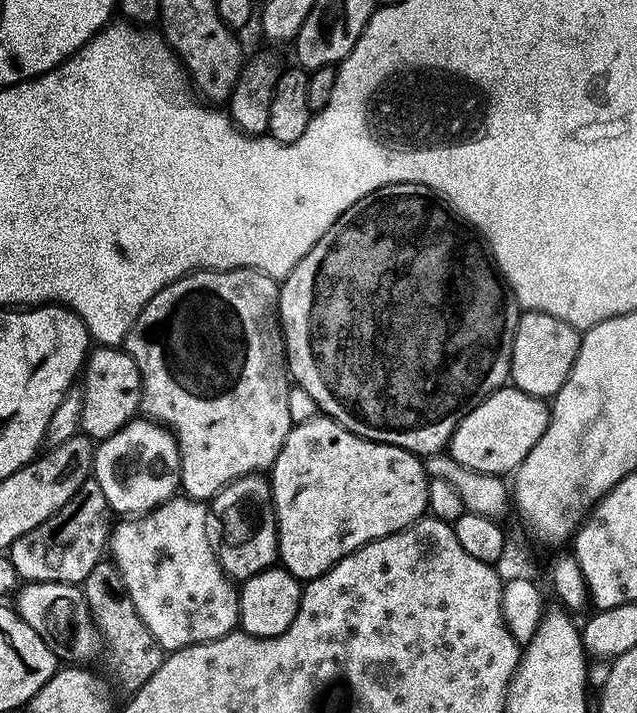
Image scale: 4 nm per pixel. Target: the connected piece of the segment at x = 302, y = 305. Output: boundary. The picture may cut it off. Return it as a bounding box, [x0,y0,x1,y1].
[278,184,514,454]

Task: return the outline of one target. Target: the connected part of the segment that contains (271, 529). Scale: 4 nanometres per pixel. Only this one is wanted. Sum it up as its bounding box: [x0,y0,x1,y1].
[214,474,278,577]

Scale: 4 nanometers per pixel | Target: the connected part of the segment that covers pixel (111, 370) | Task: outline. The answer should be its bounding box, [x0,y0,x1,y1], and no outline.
[82,346,142,438]

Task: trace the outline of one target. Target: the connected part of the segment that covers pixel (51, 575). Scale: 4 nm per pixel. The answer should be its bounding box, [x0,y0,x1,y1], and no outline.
[19,482,114,585]

